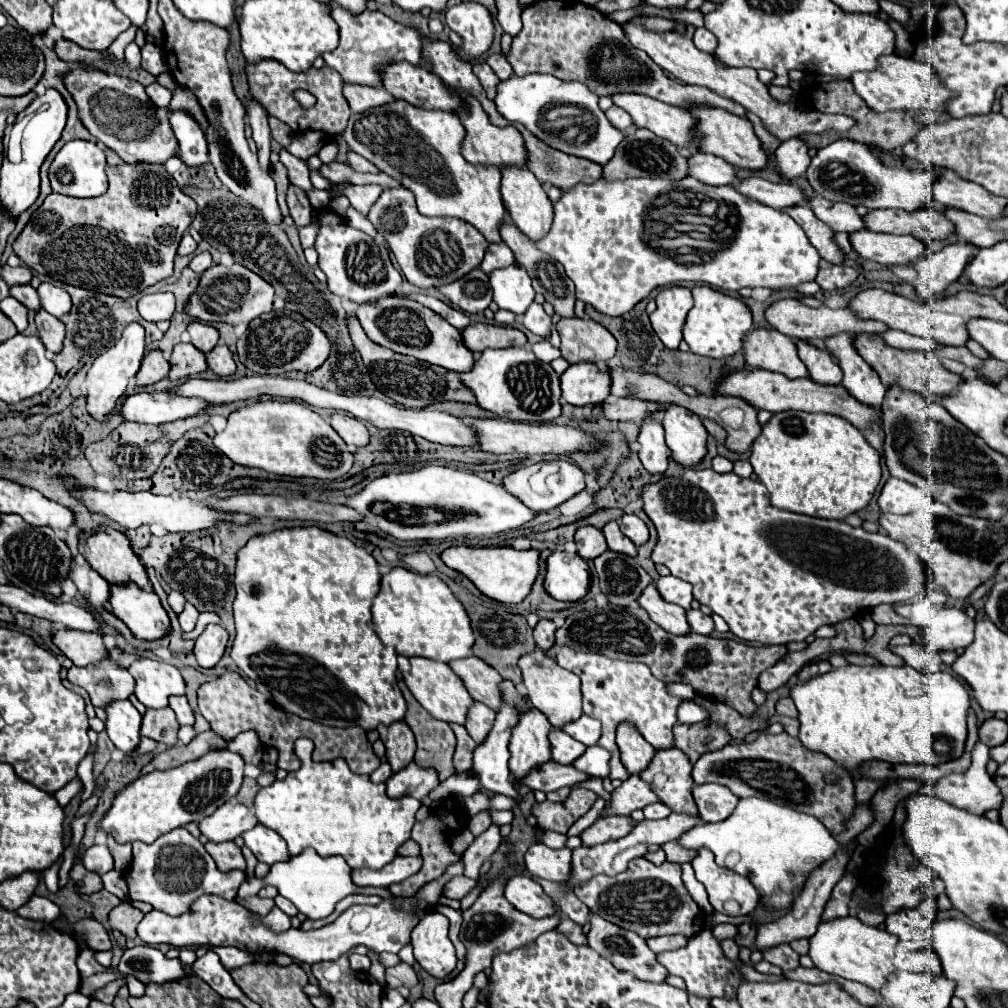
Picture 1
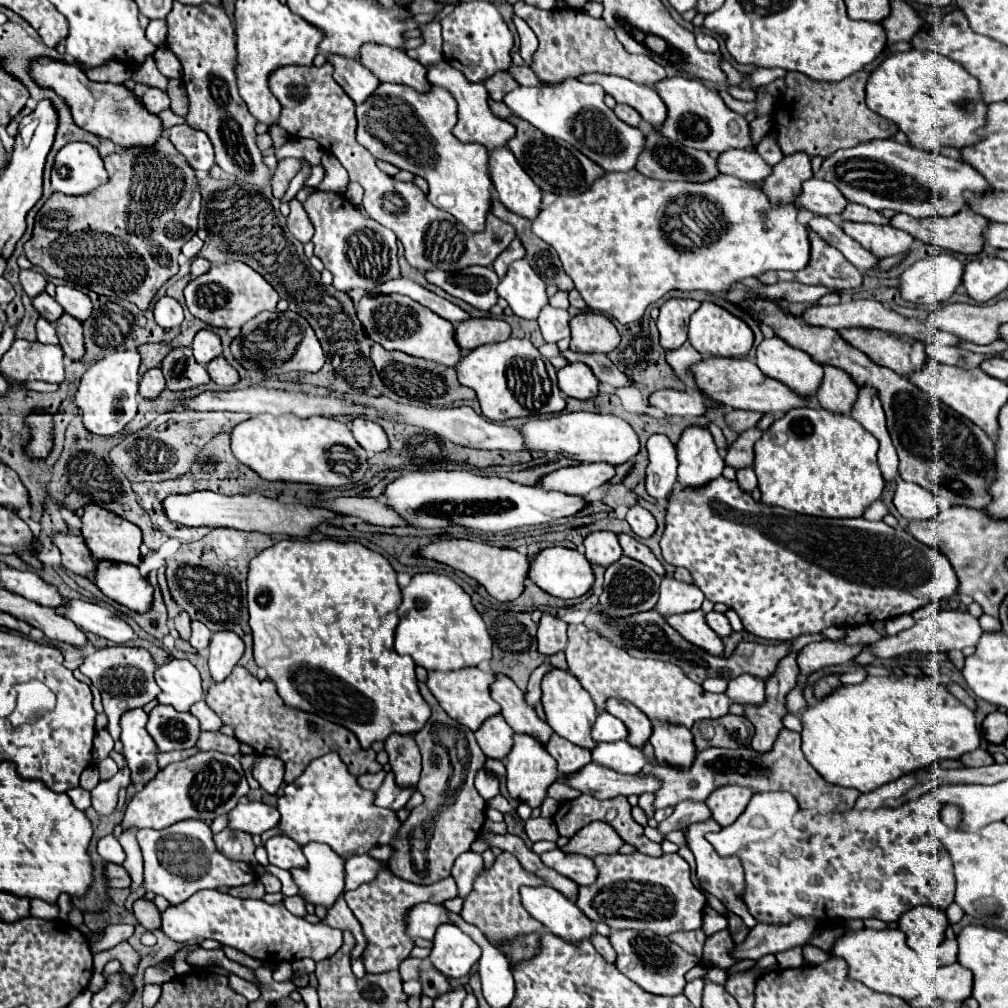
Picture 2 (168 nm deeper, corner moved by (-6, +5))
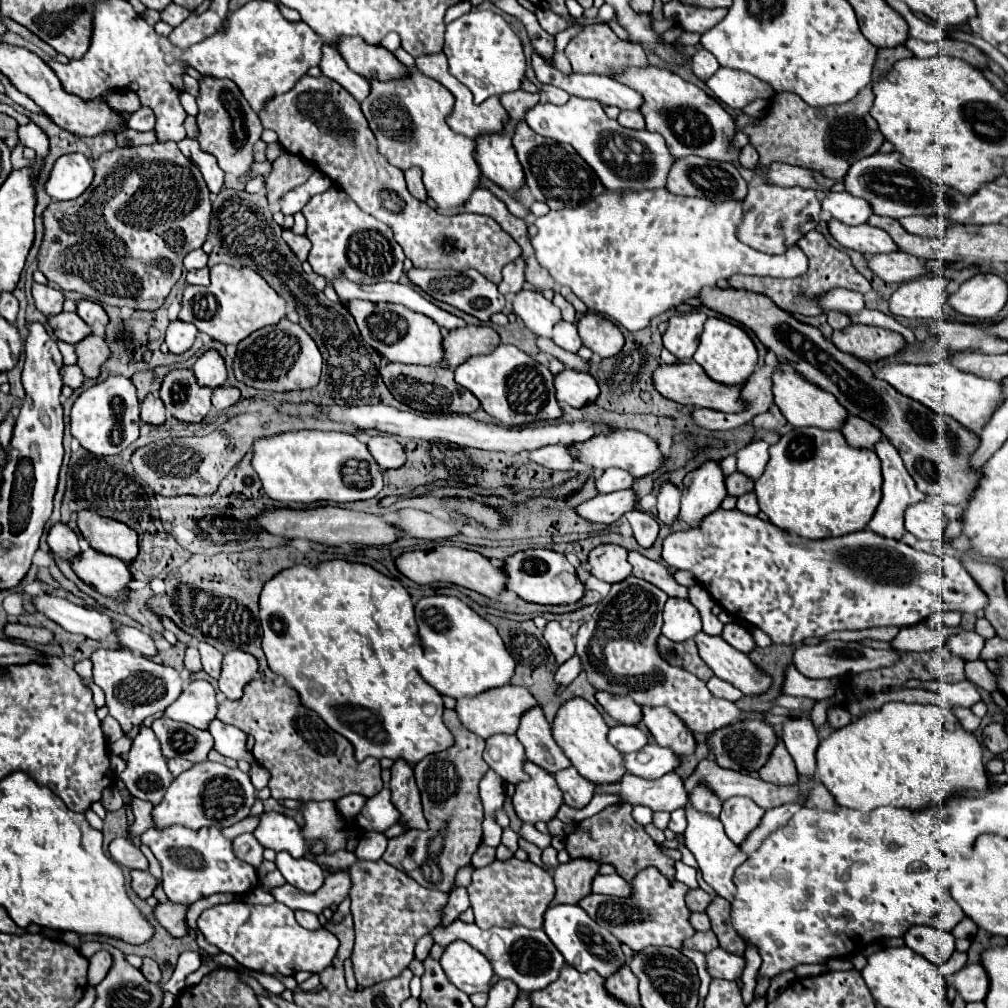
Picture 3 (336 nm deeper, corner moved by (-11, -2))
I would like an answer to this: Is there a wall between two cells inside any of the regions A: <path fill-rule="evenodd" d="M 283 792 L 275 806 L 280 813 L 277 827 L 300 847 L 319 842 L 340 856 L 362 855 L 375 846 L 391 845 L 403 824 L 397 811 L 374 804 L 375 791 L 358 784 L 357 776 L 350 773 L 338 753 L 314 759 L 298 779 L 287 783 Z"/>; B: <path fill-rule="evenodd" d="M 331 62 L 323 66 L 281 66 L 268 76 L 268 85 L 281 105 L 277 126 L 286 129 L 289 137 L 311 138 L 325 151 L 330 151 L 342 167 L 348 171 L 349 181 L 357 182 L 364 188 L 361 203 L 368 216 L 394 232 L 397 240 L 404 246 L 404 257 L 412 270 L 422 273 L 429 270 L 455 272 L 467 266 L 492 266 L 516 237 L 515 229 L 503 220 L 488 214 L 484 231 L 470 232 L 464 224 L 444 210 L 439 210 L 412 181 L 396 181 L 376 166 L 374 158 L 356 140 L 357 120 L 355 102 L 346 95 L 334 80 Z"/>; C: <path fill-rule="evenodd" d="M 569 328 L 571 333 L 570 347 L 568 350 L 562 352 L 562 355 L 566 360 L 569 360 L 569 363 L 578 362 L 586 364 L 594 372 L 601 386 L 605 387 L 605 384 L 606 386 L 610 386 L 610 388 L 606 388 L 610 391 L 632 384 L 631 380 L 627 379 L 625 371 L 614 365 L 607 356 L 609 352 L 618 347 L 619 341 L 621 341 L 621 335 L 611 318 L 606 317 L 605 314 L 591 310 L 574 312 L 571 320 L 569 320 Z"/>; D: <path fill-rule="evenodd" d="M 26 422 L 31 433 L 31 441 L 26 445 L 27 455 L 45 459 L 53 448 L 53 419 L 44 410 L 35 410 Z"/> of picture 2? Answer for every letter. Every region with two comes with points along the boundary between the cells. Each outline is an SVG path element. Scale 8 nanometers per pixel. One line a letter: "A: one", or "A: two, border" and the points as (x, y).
A: one
B: one
C: two, border (569, 349), (588, 352), (606, 354)
D: one

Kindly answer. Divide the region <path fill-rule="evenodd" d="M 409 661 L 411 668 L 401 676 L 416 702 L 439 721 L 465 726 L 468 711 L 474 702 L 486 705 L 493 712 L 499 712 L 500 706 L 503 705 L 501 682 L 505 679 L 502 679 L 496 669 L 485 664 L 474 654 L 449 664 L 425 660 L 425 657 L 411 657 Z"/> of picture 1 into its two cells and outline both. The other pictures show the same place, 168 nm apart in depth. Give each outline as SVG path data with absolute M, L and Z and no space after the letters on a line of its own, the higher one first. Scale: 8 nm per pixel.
M474 654L449 664L452 671L462 679L474 702L486 705L493 712L499 712L500 706L503 705L501 682L505 679L502 679L496 669L485 664Z
M411 657L409 661L411 668L401 676L408 686L410 694L416 698L416 702L439 721L465 726L468 711L471 710L474 699L466 690L462 679L452 671L450 664L425 660L425 657Z

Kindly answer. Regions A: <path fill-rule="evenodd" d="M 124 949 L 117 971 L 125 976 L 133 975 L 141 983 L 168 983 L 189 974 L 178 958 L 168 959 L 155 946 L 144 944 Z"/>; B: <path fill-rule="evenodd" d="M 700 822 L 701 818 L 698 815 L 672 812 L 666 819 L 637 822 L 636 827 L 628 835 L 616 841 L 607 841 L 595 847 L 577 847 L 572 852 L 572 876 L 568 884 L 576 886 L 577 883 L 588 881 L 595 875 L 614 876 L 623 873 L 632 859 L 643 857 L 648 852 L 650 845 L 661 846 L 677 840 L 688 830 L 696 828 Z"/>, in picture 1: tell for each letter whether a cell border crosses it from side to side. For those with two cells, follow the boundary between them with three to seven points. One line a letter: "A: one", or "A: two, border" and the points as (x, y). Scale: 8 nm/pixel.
A: one
B: one

